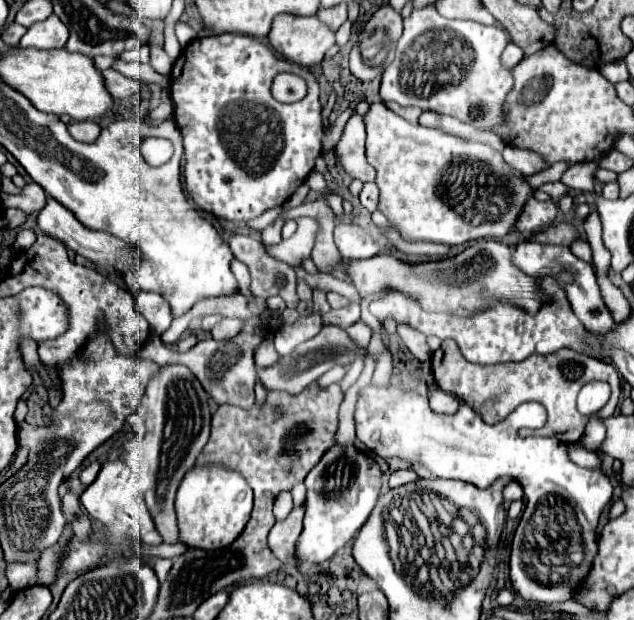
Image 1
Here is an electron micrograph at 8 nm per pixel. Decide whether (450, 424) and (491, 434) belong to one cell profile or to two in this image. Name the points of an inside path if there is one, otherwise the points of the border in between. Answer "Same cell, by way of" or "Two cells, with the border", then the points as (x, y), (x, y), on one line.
Same cell, by way of (448, 426), (457, 438)

